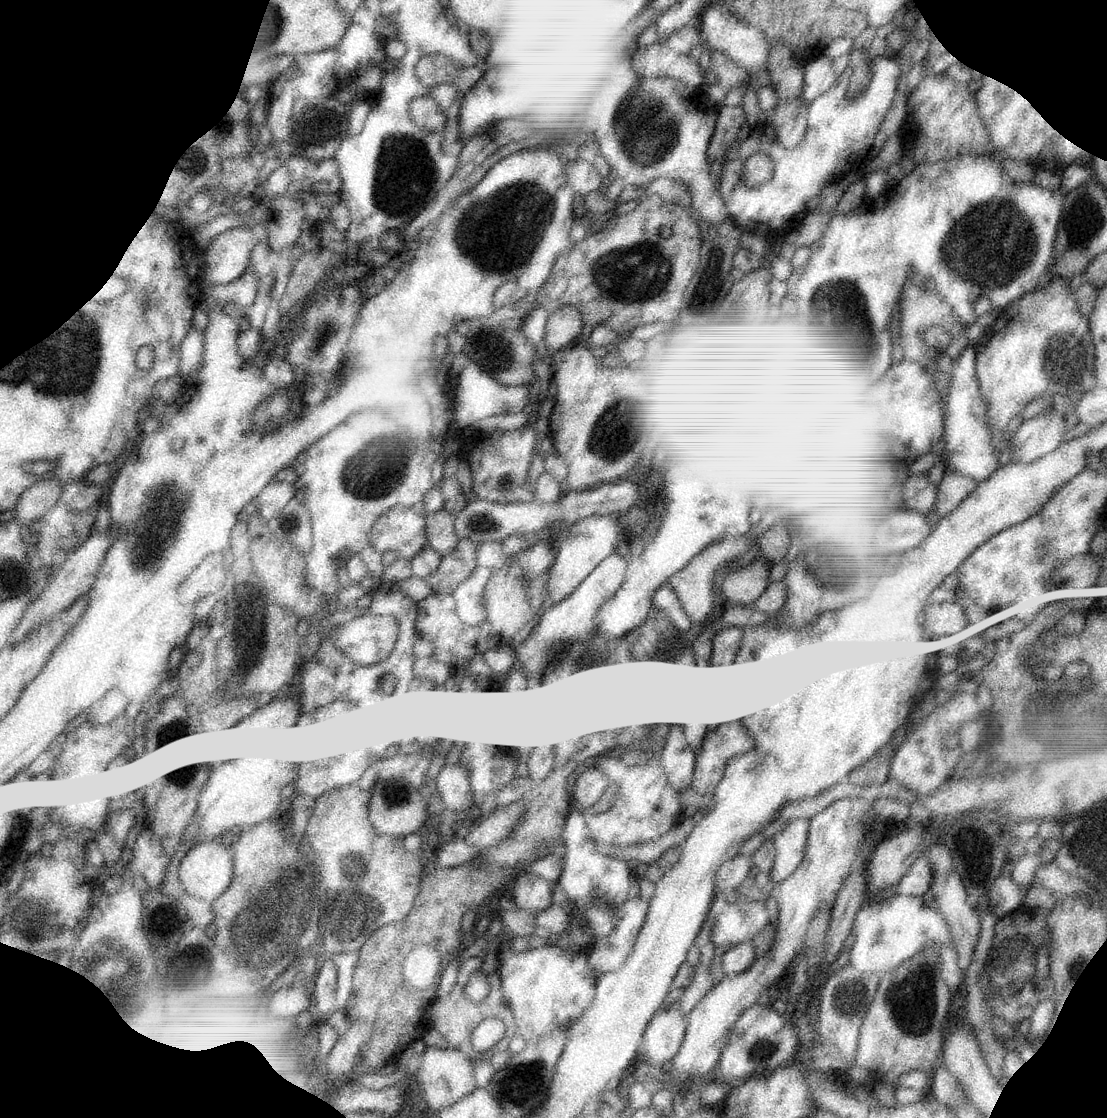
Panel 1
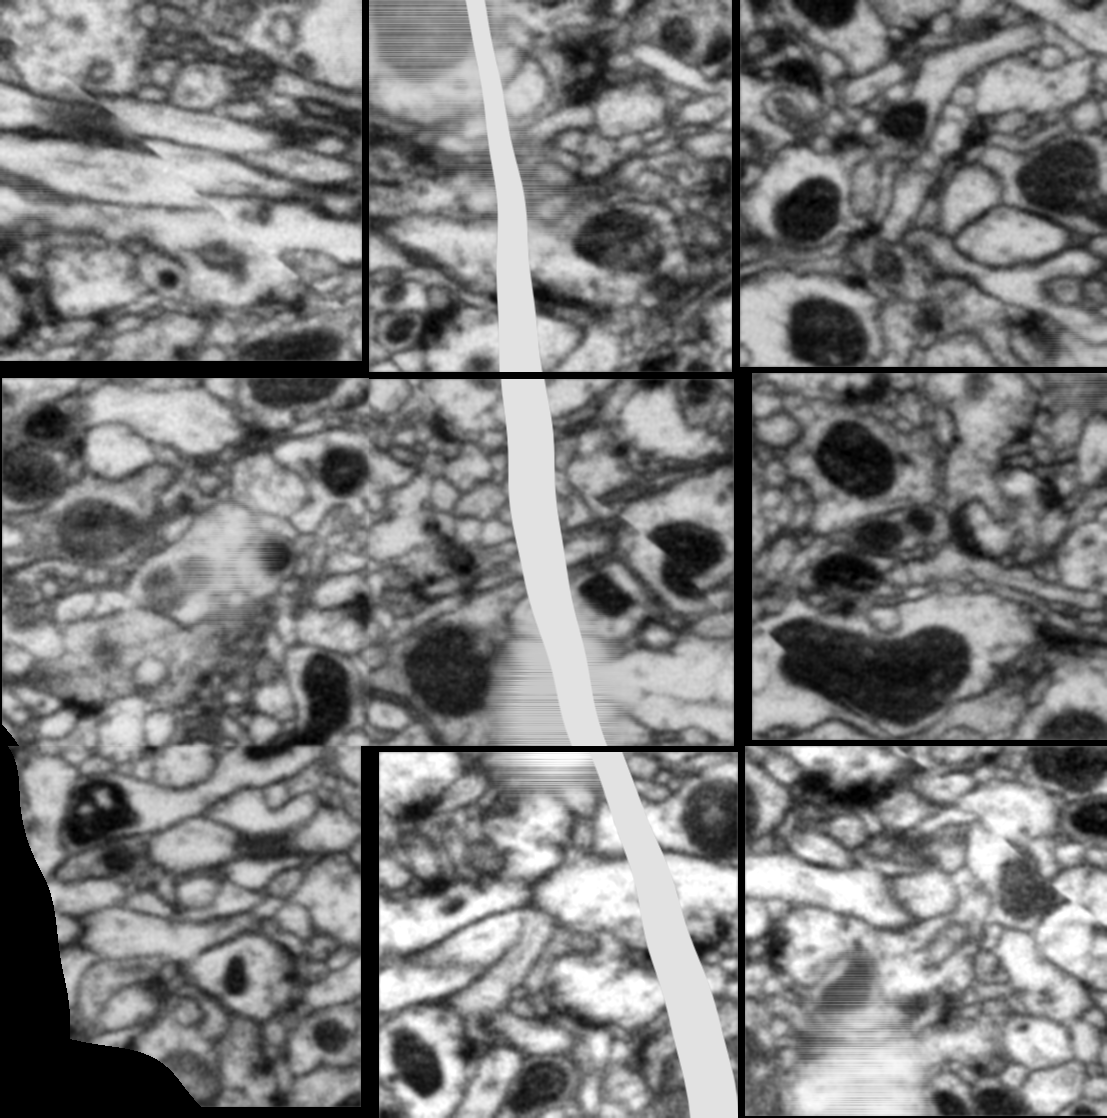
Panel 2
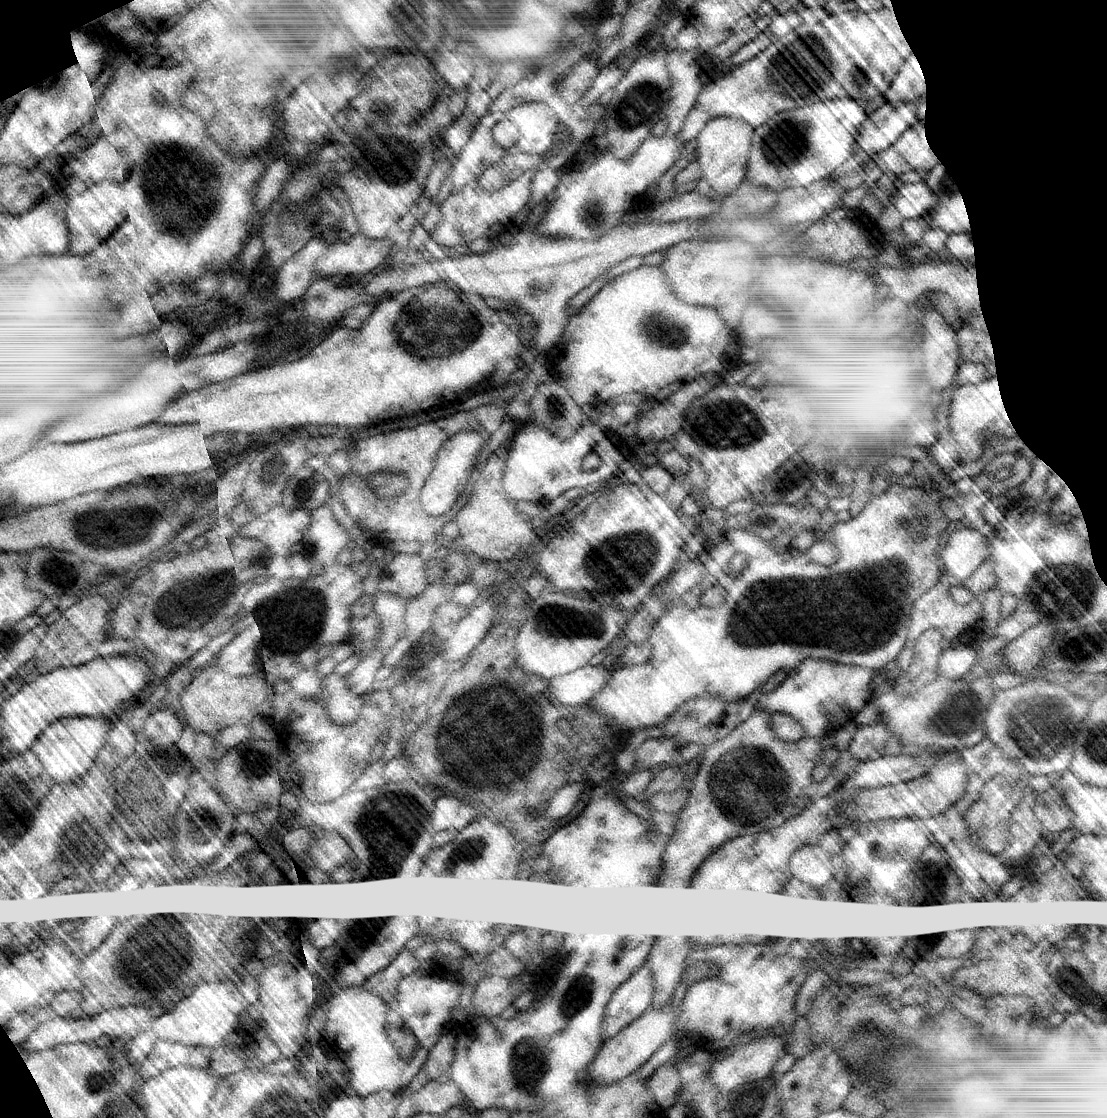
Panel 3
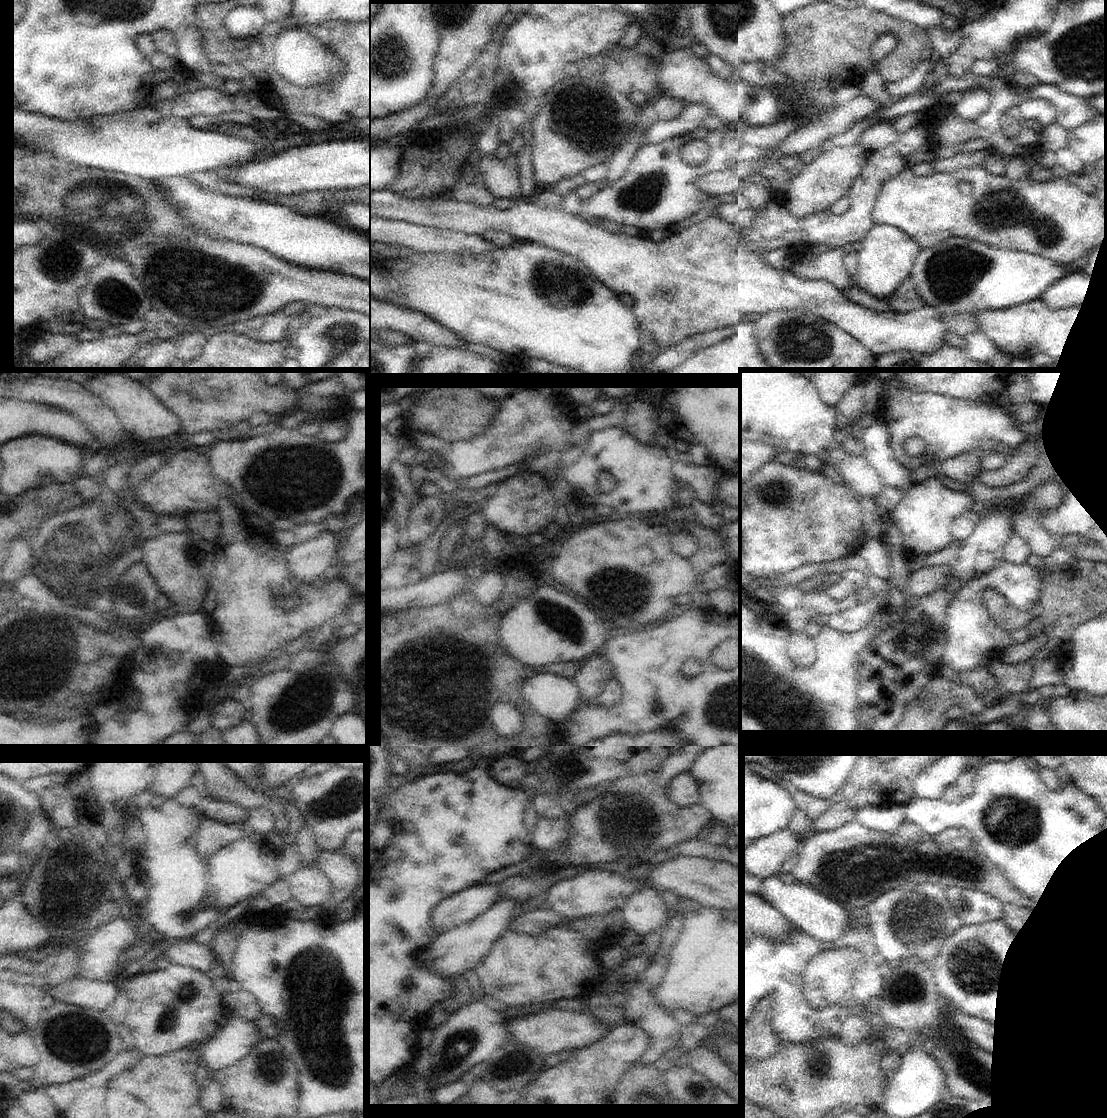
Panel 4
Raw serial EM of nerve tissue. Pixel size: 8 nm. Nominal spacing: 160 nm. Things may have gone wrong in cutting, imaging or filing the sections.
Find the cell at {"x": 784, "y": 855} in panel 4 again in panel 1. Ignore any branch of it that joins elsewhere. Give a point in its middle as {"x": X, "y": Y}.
{"x": 920, "y": 494}

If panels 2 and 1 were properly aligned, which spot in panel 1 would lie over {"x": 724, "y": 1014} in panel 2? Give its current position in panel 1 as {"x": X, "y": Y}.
{"x": 998, "y": 695}

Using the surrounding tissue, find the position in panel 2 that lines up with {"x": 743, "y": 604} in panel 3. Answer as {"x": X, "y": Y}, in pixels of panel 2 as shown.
{"x": 786, "y": 627}

